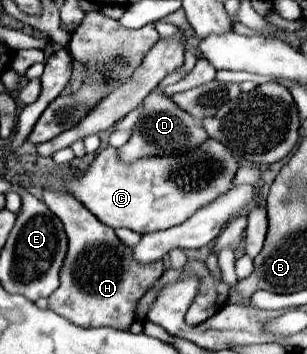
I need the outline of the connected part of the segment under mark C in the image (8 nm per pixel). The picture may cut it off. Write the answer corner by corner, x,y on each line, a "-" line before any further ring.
213,138
181,156
145,156
129,164
121,162
117,148
105,148
83,176
69,182
69,194
81,200
103,224
149,234
183,224
199,208
225,194
233,186
237,168
235,156

